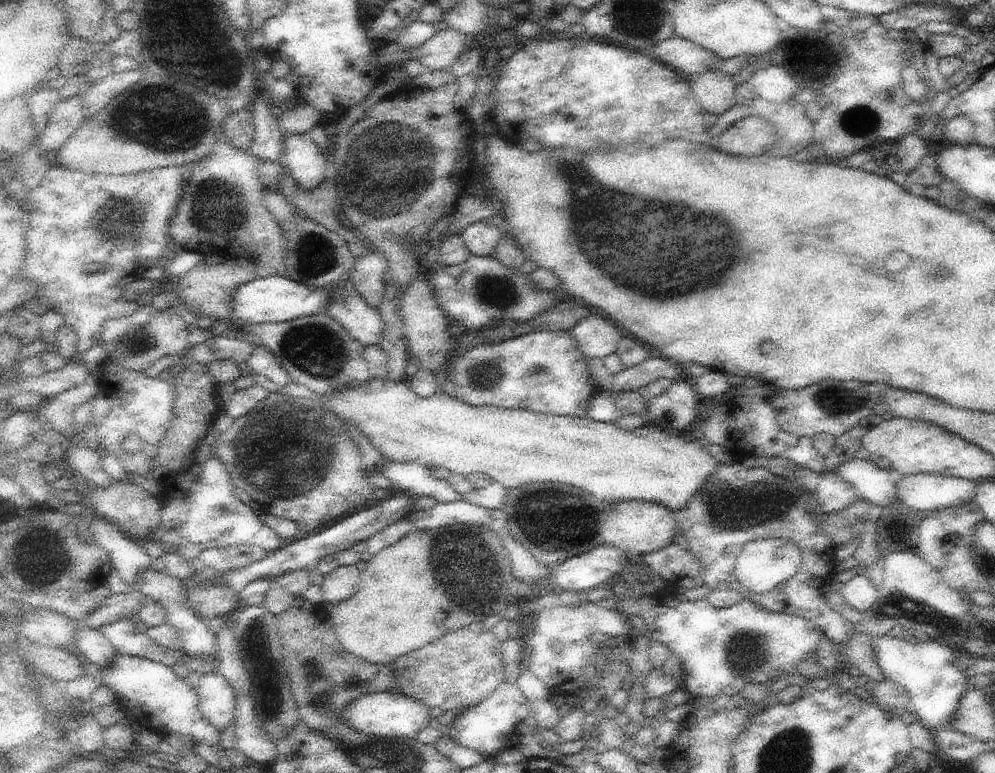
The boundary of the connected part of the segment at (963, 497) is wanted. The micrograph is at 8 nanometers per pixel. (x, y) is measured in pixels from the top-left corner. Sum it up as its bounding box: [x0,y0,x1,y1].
[898,474,978,514]

